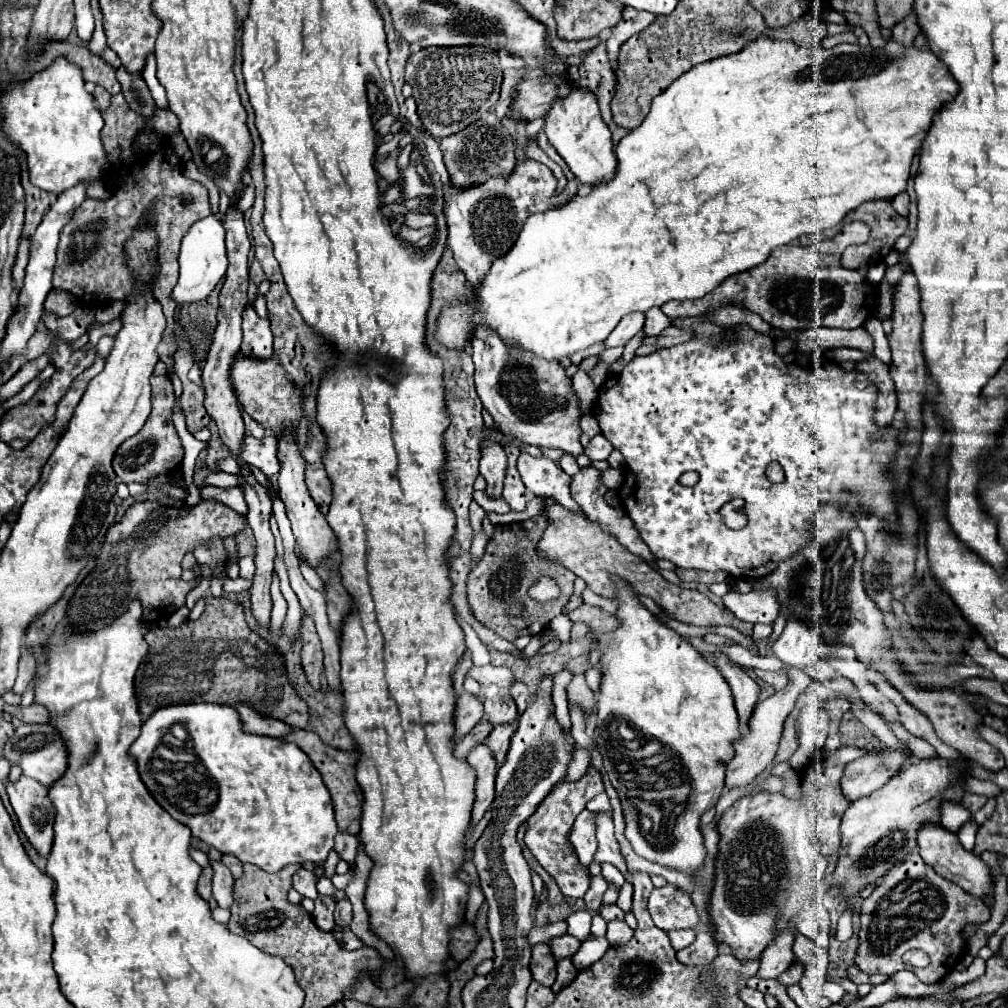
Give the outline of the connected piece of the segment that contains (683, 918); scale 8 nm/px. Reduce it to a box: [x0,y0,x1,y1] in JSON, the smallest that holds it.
[647,885,699,931]

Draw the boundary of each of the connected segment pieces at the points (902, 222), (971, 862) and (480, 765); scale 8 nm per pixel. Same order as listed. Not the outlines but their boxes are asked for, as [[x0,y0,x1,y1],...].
[[841,199,907,269],[917,823,991,899],[467,745,497,831]]

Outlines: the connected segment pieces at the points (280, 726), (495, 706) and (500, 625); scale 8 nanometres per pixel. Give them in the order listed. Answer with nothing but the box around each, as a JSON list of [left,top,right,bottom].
[[237,707,293,739],[467,665,519,725],[467,517,575,641]]

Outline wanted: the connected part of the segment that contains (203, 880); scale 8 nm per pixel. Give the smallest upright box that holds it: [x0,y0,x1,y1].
[197,865,213,901]

